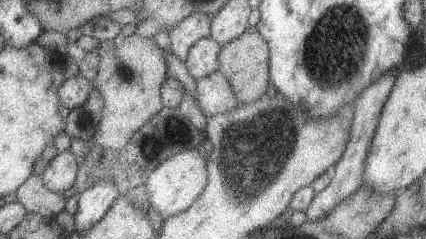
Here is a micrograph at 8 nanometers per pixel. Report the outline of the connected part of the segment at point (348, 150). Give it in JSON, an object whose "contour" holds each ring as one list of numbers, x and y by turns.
{"contour":[[388,70,388,72,384,72,382,78,376,78,355,100,353,104,353,123,349,131,350,140,348,140,346,144,342,158,332,166,330,184,328,184,324,190,316,193,312,204,305,210,308,220,322,220,322,218,328,216,328,214,332,212,332,209,336,208,340,202,344,202,348,196,352,196,352,194,362,186,364,164,366,164,366,158,368,158,368,152,370,152,370,146,372,146,372,138,374,138,374,134,376,134,376,127,379,124,382,109,386,104,388,96,390,96,390,91,394,86,396,77,396,71]]}

